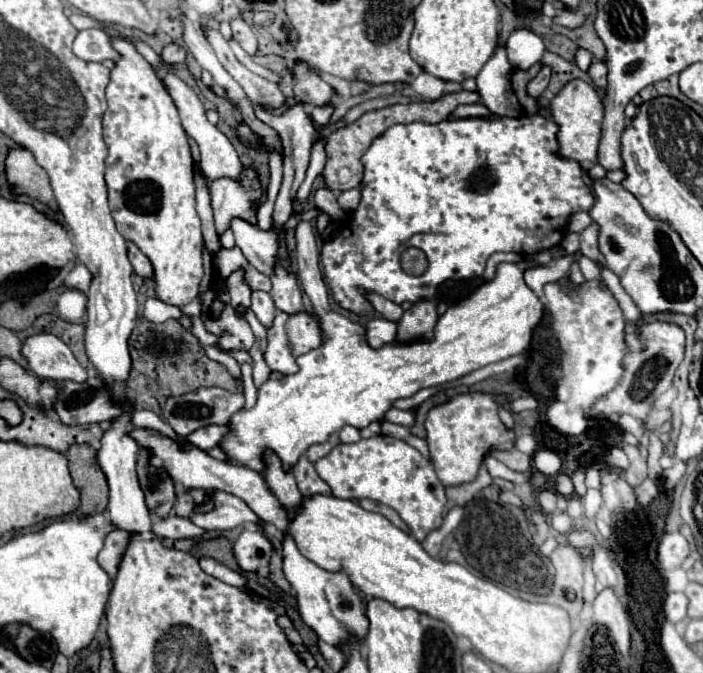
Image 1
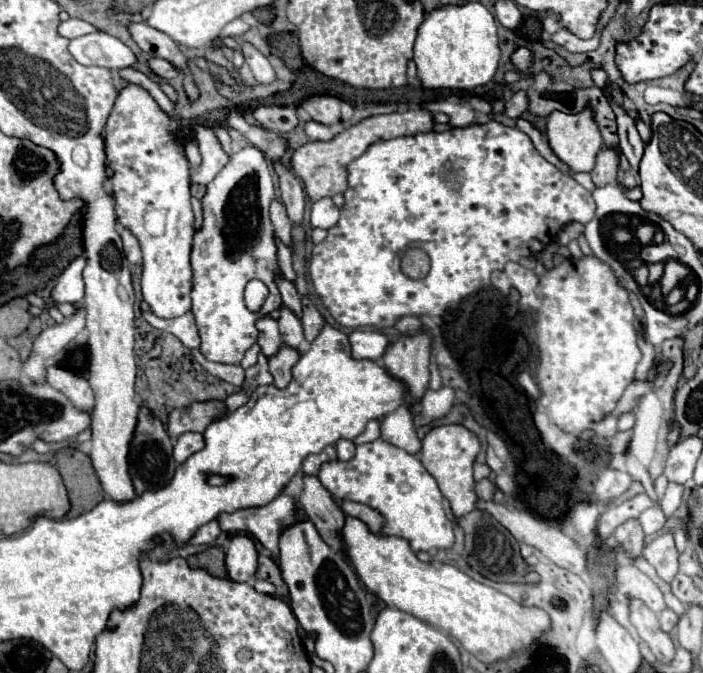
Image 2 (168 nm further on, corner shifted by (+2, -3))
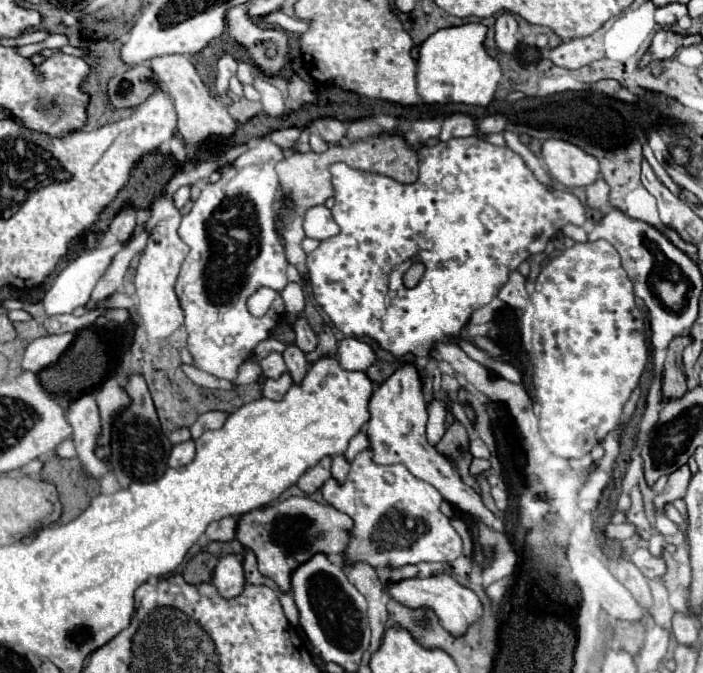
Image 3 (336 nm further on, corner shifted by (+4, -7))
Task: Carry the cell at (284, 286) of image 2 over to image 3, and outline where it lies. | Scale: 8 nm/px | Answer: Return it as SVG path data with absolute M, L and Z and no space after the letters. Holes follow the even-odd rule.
M300 316L300 318L296 320L294 332L296 332L296 346L298 346L304 354L308 354L308 352L312 352L312 350L316 348L316 344L318 344L316 334L312 332L312 328L308 326L308 322L306 322L304 316Z

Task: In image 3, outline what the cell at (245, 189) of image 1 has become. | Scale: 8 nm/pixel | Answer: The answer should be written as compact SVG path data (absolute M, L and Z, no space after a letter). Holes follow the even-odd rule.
M268 138L252 140L252 142L250 142L250 148L248 148L242 156L236 158L234 168L228 168L228 170L220 176L220 180L218 180L216 184L206 184L206 186L202 188L202 194L192 202L190 210L182 216L182 222L180 222L178 234L180 234L180 238L188 244L190 252L188 252L184 264L182 264L182 270L180 270L180 276L178 276L178 280L176 280L174 290L176 290L176 296L178 296L180 308L184 310L184 316L186 316L186 322L184 322L184 324L186 324L186 330L188 330L188 350L190 350L190 354L192 354L192 364L194 364L196 368L200 368L200 370L204 370L204 372L216 376L216 378L234 380L238 366L252 356L252 350L256 348L256 344L262 342L262 340L266 340L266 338L270 336L270 330L272 330L272 328L278 324L278 320L284 316L284 300L282 300L282 298L276 298L276 300L272 302L270 310L268 310L262 318L252 316L252 314L248 312L248 306L246 306L248 298L250 298L256 290L260 290L260 288L272 288L272 290L276 290L276 292L280 294L280 292L284 290L284 286L288 284L288 278L286 278L288 260L286 260L286 256L284 256L284 252L282 252L282 244L278 242L278 236L276 236L276 230L274 230L274 210L272 210L274 196L276 196L276 190L278 190L278 176L276 176L276 172L274 172L274 166L276 166L276 162L282 160L284 156L286 156L284 150L278 148L272 140L268 140Z

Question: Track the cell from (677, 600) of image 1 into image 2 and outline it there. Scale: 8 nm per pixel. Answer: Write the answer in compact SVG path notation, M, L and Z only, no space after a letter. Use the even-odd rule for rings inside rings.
M664 610L660 614L660 626L664 632L672 632L674 626L676 626L676 620L678 620L678 614L672 612L672 610Z

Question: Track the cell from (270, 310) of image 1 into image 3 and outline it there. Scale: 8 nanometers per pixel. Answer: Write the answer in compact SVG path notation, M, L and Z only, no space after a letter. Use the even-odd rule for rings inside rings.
M272 352L264 360L260 360L260 366L264 370L264 378L280 378L286 372L286 364L282 360L282 354Z

